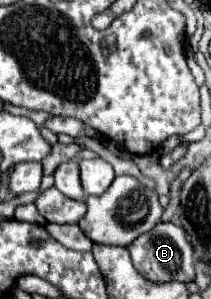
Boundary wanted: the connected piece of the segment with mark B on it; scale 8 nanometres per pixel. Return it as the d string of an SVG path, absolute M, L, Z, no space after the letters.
M157 223L153 231L139 235L129 247L135 269L149 281L165 283L165 281L193 281L193 247L187 239L183 227L175 223Z

